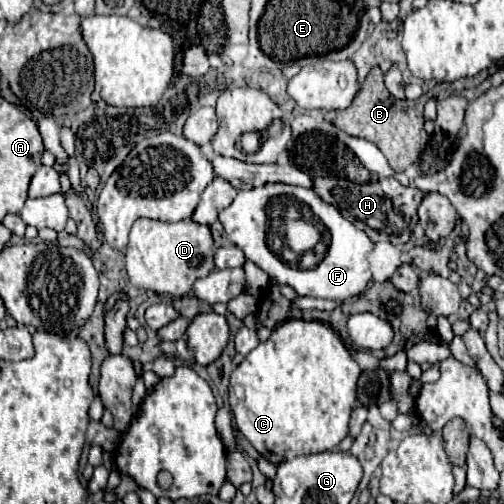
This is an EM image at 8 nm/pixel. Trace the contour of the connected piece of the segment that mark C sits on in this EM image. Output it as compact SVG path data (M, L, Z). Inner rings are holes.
M290 319L272 331L268 341L252 349L230 377L230 407L236 427L274 465L298 455L312 455L334 449L348 435L352 405L356 403L356 381L360 367L342 339L320 321Z

